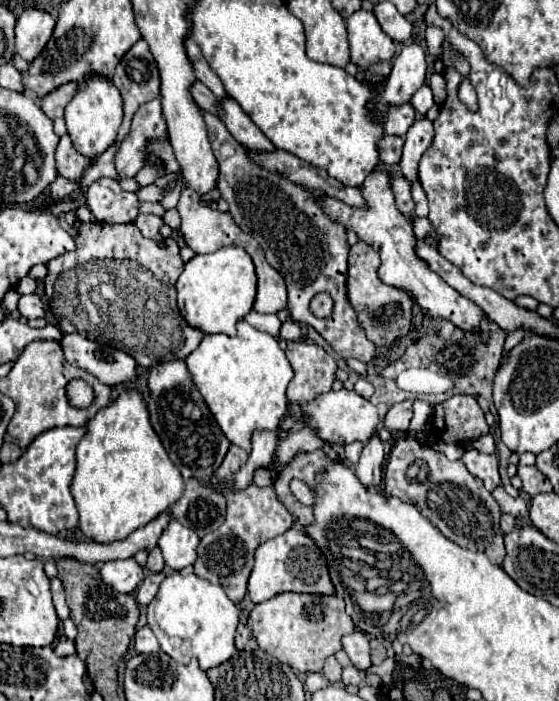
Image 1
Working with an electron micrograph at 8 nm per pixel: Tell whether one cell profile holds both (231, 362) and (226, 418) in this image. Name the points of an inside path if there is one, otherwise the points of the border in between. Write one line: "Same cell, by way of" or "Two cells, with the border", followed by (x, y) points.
Same cell, by way of (225, 401)

